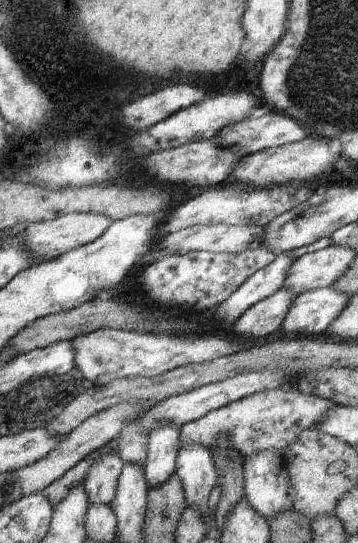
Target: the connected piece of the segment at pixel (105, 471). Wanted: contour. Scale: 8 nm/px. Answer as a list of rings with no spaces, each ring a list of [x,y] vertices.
[[[118,451],[100,456],[87,471],[83,486],[90,504],[108,506],[114,499],[124,464],[117,453]]]

